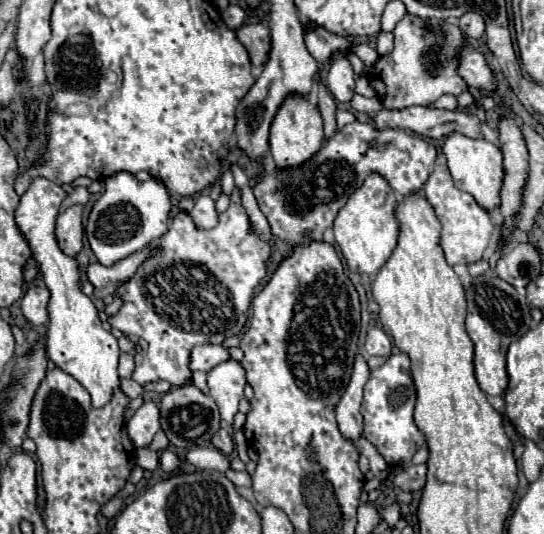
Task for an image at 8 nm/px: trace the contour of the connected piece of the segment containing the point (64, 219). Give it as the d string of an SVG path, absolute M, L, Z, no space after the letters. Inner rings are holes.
M81 204L69 206L65 212L57 216L57 240L65 254L77 256L77 252L83 248L83 224L81 224Z

